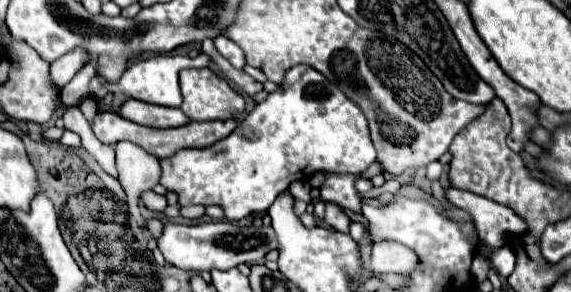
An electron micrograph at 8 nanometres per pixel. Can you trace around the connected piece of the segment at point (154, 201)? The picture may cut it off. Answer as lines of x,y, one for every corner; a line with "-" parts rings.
145,191
141,194
140,199
141,203
145,208
149,210
155,210
155,212
161,212
165,208
165,196
157,196
155,192

